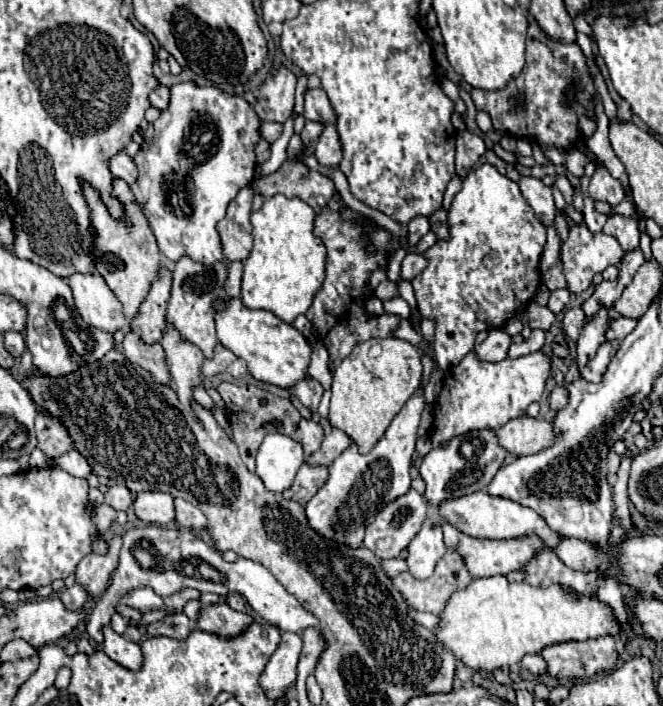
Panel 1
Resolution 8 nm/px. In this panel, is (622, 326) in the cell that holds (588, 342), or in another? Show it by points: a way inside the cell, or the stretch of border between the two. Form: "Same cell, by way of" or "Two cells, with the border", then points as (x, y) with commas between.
Two cells, with the border (608, 341), (606, 333), (607, 330), (609, 330), (609, 322), (612, 319)

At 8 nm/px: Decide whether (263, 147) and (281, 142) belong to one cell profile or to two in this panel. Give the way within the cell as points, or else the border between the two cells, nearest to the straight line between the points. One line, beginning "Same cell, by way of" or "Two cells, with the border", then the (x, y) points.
Two cells, with the border (257, 170), (271, 157), (271, 144)

